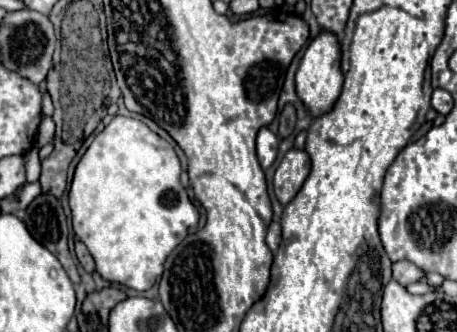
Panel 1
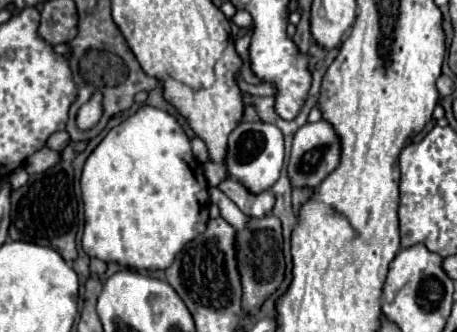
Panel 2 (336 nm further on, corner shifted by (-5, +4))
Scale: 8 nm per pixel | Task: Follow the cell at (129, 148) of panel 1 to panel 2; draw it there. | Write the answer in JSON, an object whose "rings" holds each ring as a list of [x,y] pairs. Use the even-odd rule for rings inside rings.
{"rings":[[[141,106],[135,114],[111,128],[101,144],[89,154],[83,176],[83,208],[85,230],[83,250],[91,258],[115,262],[133,270],[165,270],[175,260],[175,254],[197,234],[201,234],[209,220],[209,184],[203,176],[201,164],[191,154],[191,144],[183,134],[179,122],[153,106]]]}

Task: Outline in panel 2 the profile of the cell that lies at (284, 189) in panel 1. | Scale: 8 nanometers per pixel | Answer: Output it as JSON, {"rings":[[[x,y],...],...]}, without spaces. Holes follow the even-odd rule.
{"rings":[[[319,120],[315,124],[305,124],[297,130],[293,138],[293,148],[291,148],[291,158],[287,166],[287,174],[291,180],[293,188],[315,188],[319,182],[339,164],[339,136],[335,134],[333,126],[325,120]]]}

